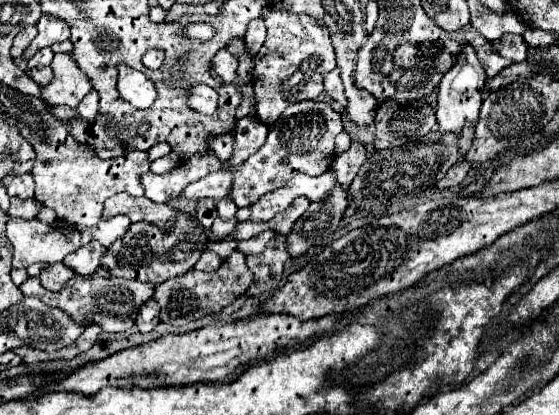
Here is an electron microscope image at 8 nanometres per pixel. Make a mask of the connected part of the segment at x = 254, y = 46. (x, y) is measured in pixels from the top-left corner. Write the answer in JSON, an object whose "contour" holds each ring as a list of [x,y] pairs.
{"contour":[[[262,17],[252,20],[247,27],[244,41],[246,51],[255,56],[263,46],[266,38],[266,26]]]}

